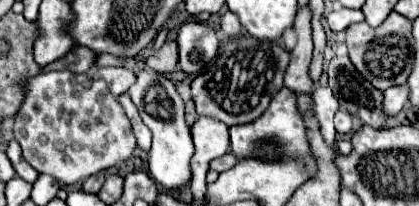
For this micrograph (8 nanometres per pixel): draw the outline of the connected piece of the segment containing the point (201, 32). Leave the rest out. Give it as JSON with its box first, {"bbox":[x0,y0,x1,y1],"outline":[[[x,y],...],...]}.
{"bbox":[176,23,218,75],"outline":[[[184,23],[176,41],[180,49],[180,69],[188,75],[202,71],[204,65],[218,55],[216,31],[206,23]]]}

